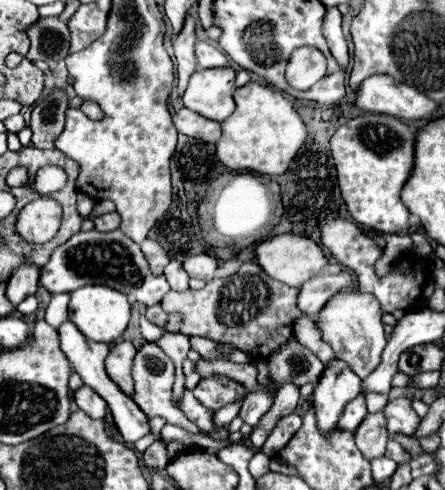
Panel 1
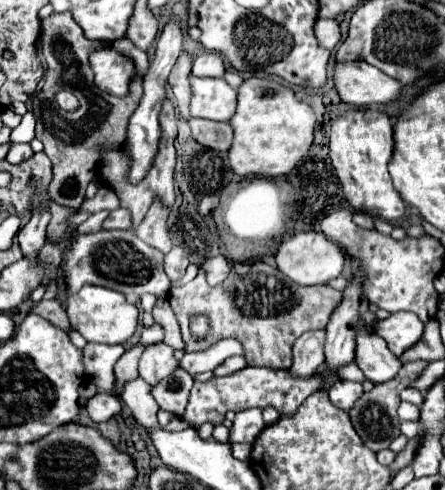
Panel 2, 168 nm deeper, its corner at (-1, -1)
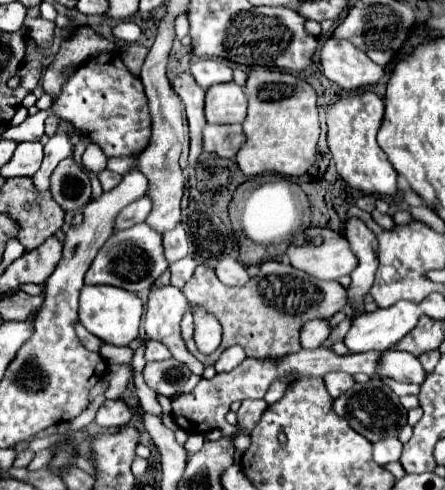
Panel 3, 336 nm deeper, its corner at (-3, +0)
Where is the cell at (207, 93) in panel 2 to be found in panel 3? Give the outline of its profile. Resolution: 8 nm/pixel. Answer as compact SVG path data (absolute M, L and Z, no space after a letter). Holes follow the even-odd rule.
M234 81L214 85L206 91L206 119L208 123L242 123L246 119L246 95Z

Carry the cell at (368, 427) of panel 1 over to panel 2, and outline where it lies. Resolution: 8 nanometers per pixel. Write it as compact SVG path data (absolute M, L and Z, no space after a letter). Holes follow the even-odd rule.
M412 362L412 364L402 364L400 372L384 382L384 384L376 384L372 392L366 392L356 404L354 404L354 410L350 410L350 420L354 424L354 430L358 432L358 436L362 438L362 442L372 450L372 452L380 452L384 448L390 446L392 440L396 440L400 436L400 420L398 420L398 404L400 404L400 392L410 384L414 382L420 372L426 368L426 362Z

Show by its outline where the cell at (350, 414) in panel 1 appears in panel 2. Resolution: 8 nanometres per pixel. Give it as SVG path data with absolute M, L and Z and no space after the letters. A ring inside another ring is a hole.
M338 380L338 382L334 382L330 386L330 392L328 394L330 394L330 400L332 400L334 406L342 408L344 412L348 412L362 398L362 392L364 392L362 384L348 382L348 380Z

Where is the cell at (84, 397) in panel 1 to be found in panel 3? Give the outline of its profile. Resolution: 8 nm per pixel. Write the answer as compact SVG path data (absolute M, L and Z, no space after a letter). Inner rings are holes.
M108 399L96 413L96 423L100 427L122 427L132 419L134 411L122 399Z

